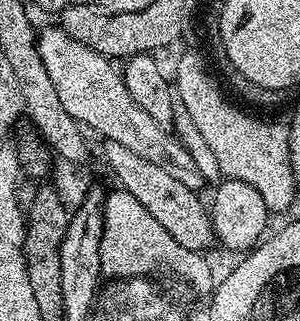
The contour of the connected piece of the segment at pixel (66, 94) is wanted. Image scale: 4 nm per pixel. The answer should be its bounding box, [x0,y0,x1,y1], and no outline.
[37,24,205,191]

